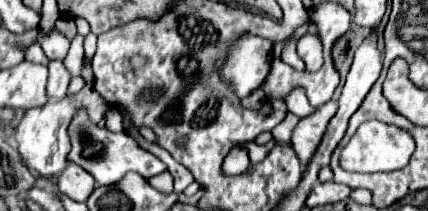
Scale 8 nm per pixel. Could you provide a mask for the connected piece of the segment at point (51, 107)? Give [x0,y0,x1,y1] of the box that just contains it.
[16,84,108,176]

